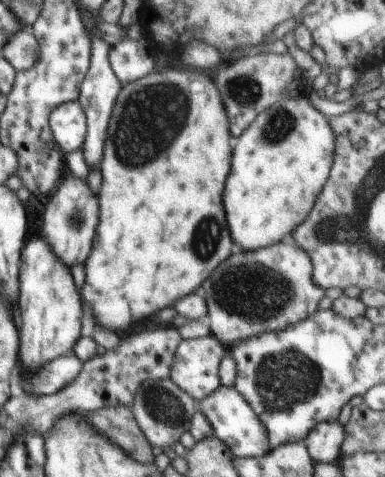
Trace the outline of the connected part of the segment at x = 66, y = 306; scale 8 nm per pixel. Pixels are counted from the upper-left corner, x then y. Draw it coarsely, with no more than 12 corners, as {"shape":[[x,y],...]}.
{"shape":[[34,237],[21,253],[18,360],[25,374],[80,337],[70,267]]}

